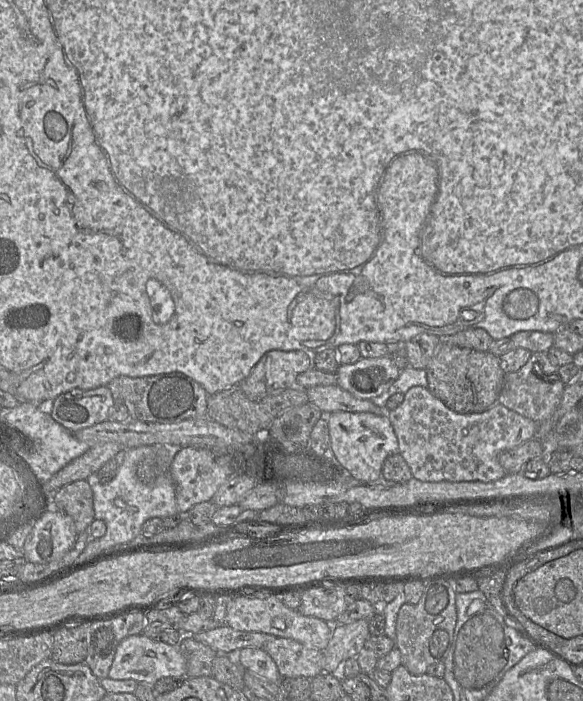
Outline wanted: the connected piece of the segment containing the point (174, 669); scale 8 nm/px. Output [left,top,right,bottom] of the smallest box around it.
[108,635,186,685]

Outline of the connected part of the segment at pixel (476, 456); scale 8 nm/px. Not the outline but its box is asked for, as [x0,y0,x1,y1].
[388,386,537,482]

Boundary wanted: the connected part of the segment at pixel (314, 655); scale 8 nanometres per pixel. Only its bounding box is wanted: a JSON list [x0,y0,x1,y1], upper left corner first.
[262,637,323,679]

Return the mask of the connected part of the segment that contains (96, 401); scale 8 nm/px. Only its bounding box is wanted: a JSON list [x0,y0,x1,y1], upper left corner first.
[50,386,115,432]

